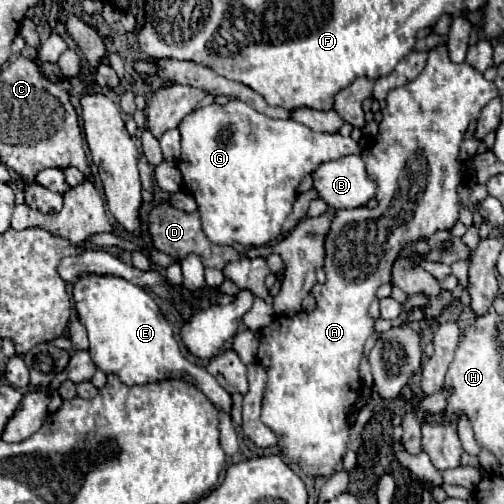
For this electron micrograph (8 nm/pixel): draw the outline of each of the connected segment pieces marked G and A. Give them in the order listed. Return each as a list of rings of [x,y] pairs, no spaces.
[[[242,100],[196,108],[182,118],[178,130],[182,136],[178,168],[202,214],[204,234],[214,244],[240,242],[246,248],[278,240],[300,180],[318,164],[362,152],[350,136],[314,132],[294,120],[274,120]]]
[[[438,44],[436,48],[432,48],[428,52],[428,60],[426,60],[426,68],[420,72],[418,78],[414,78],[412,82],[400,86],[400,88],[394,88],[388,92],[386,96],[386,108],[382,110],[382,122],[380,122],[380,130],[386,130],[386,132],[378,132],[374,140],[370,140],[368,148],[362,152],[362,160],[366,162],[366,172],[370,176],[370,180],[376,182],[376,200],[378,200],[378,206],[374,210],[366,208],[366,206],[360,206],[360,208],[352,208],[352,210],[338,210],[332,226],[330,226],[330,232],[326,236],[326,264],[324,264],[324,270],[326,270],[326,284],[316,284],[312,288],[312,294],[318,298],[318,306],[316,310],[312,310],[310,314],[308,312],[298,312],[294,316],[276,316],[272,320],[270,326],[262,328],[260,330],[260,348],[258,348],[258,362],[262,364],[262,368],[266,368],[266,374],[268,374],[268,380],[266,380],[266,392],[264,392],[264,398],[262,398],[262,422],[278,436],[278,446],[282,450],[282,454],[290,460],[290,462],[296,462],[300,466],[300,470],[306,474],[306,476],[312,476],[312,478],[318,478],[318,476],[330,476],[336,472],[338,464],[342,462],[342,456],[346,452],[346,446],[348,446],[348,440],[350,440],[350,424],[348,424],[348,416],[350,416],[350,410],[354,408],[356,404],[356,398],[358,398],[358,388],[360,388],[360,378],[358,378],[358,364],[360,364],[360,356],[362,356],[362,350],[364,350],[364,342],[366,338],[374,332],[374,320],[368,316],[368,306],[370,302],[376,298],[376,290],[378,286],[390,282],[390,272],[392,272],[392,264],[394,260],[404,252],[404,248],[412,242],[412,240],[420,240],[420,238],[430,238],[436,230],[450,230],[456,222],[458,222],[458,204],[460,204],[460,198],[458,198],[458,184],[462,182],[462,176],[460,176],[460,164],[458,164],[458,148],[464,140],[464,134],[466,134],[466,128],[470,124],[472,118],[478,118],[480,116],[480,110],[492,100],[498,96],[498,88],[494,86],[494,82],[488,82],[476,68],[470,68],[470,64],[462,62],[462,64],[454,64],[448,56],[448,48],[446,44]]]

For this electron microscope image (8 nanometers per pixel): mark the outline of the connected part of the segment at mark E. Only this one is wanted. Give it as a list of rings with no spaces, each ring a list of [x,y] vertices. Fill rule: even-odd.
[[[84,274],[74,284],[74,300],[78,316],[88,330],[90,356],[102,372],[116,374],[126,386],[160,382],[168,378],[186,380],[202,390],[214,406],[230,412],[230,394],[216,382],[212,374],[206,372],[206,368],[190,364],[180,354],[180,346],[172,328],[146,290],[126,282],[124,278]]]

